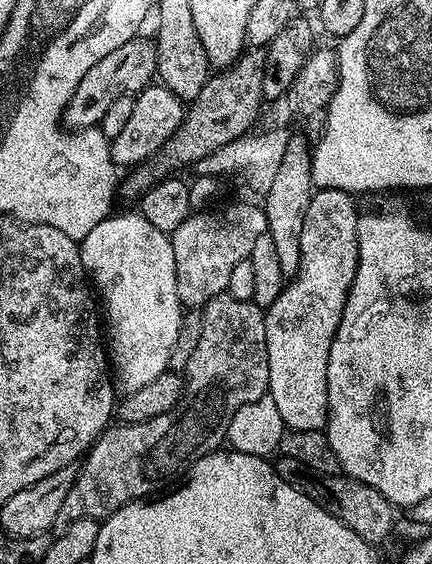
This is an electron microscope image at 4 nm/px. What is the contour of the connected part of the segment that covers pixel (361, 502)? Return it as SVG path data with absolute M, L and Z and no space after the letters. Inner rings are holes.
M280 455L277 460L274 466L282 481L294 485L303 495L313 499L319 507L326 509L346 525L350 525L350 529L354 529L358 537L373 545L380 545L380 542L391 533L392 514L394 514L392 502L382 497L382 493L378 493L373 487L367 487L343 473L318 475L306 465L302 465L302 461L294 461L294 457Z

